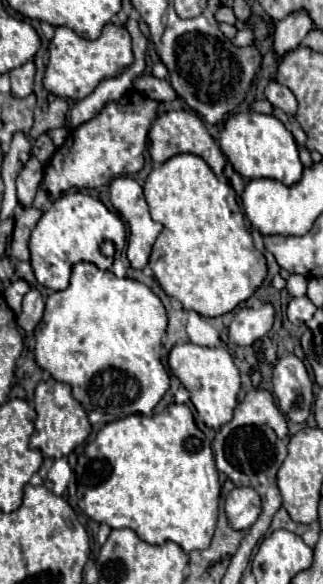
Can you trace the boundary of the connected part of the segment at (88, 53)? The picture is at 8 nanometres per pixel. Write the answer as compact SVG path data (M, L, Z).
M108 23L102 29L102 35L94 41L78 37L68 27L58 27L54 39L50 41L48 55L50 55L50 61L44 73L44 89L54 93L56 97L72 99L72 101L80 101L88 97L102 83L102 79L122 75L134 61L134 55L130 49L130 35L126 27L112 25L112 23Z

